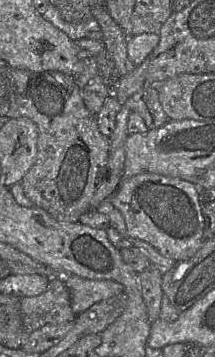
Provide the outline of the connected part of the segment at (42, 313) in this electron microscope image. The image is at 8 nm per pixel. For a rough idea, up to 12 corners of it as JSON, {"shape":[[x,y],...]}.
{"shape":[[50,278],[45,292],[20,298],[28,333],[75,319],[68,287]]}

